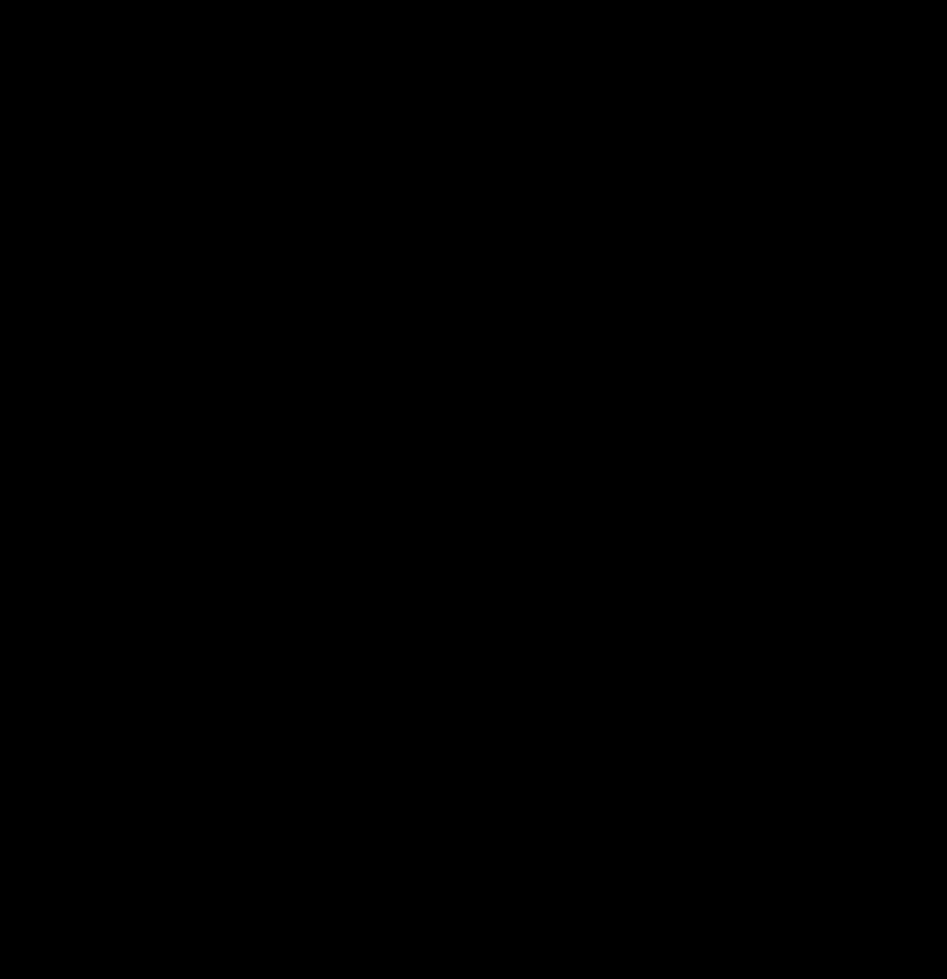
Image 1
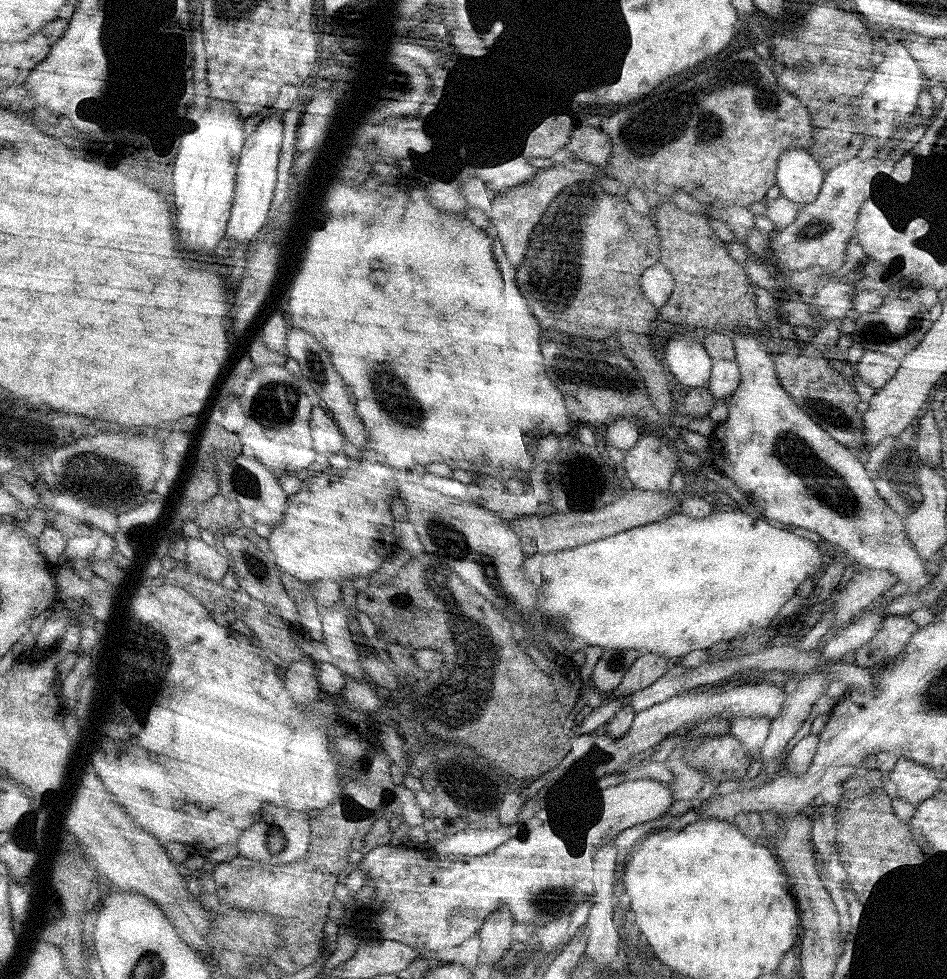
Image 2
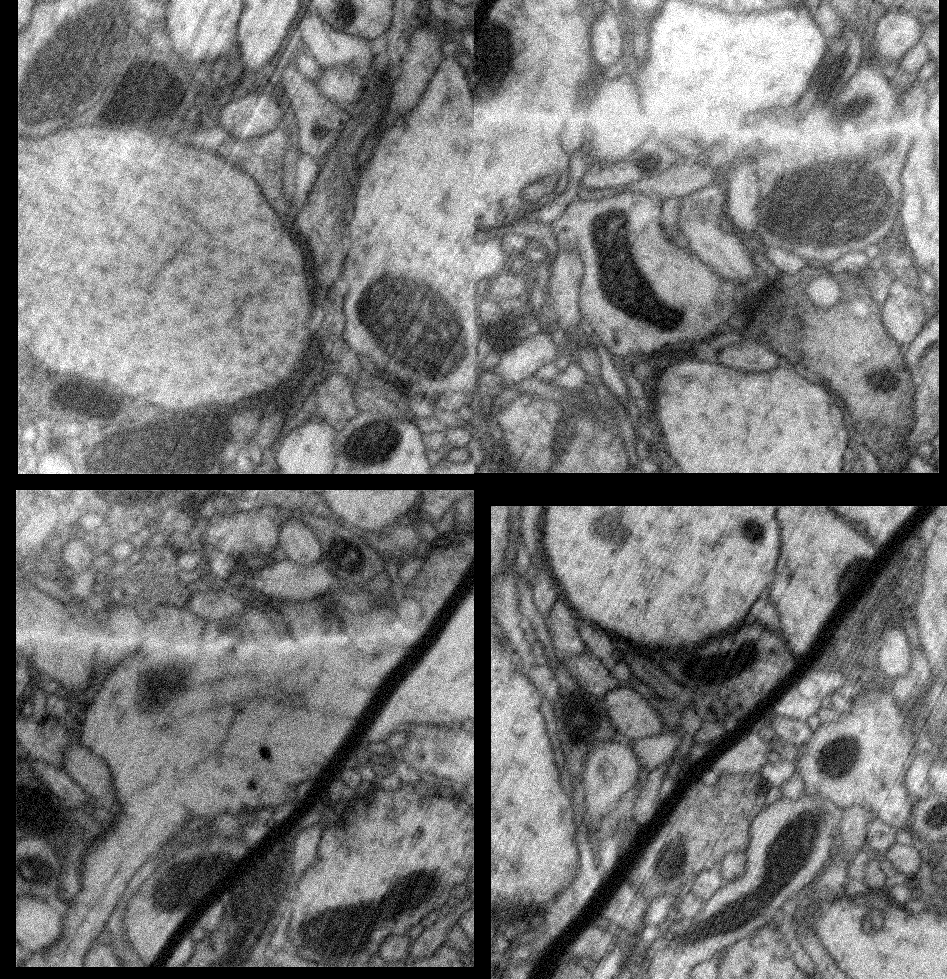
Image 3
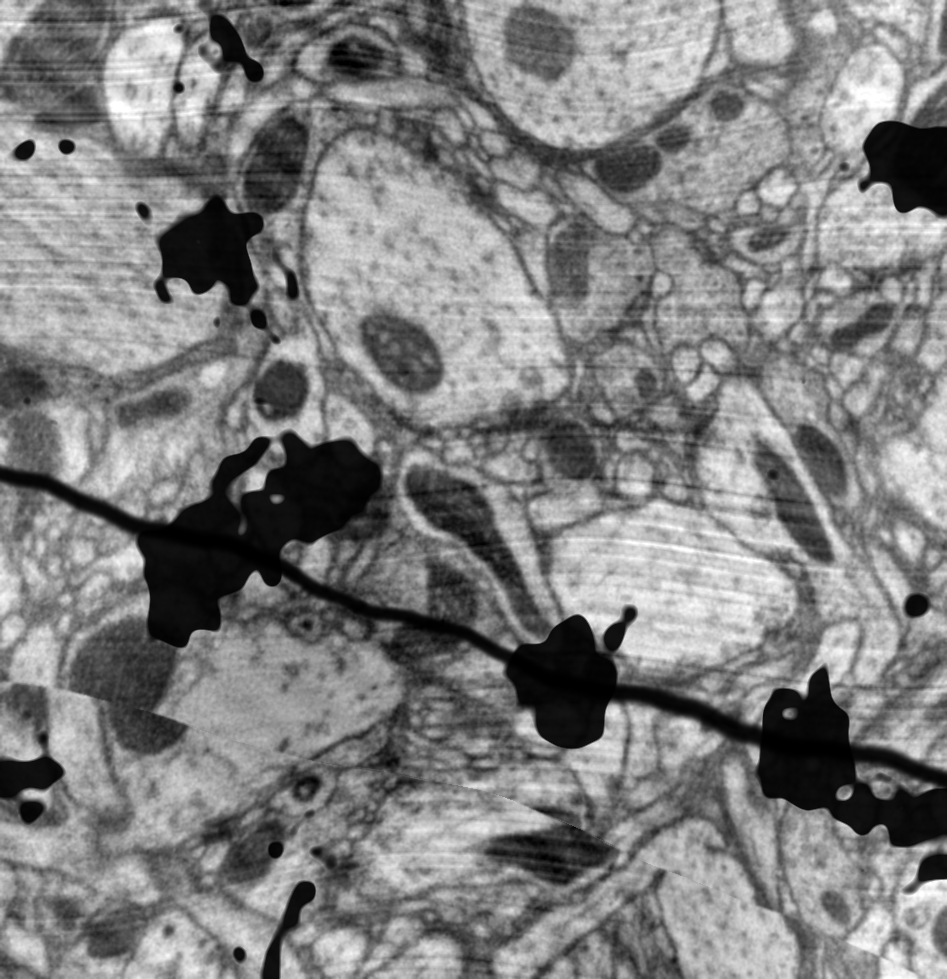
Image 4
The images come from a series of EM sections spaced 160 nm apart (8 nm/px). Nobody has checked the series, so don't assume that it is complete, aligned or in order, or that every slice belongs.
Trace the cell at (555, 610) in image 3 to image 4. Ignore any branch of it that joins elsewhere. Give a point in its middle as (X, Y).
(446, 122)

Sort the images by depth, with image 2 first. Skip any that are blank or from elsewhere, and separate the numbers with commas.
2, 4, 3

